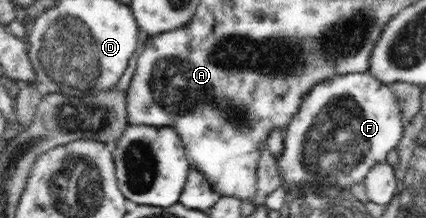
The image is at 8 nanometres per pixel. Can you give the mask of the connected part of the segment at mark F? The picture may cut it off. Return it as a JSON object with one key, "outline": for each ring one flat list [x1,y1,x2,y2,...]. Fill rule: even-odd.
{"outline":[[369,71,352,73,350,75,336,75,332,79,318,83,314,92,308,92,300,100,297,114,290,120,284,136,284,150,276,156,276,168,280,185,285,190,298,188,306,183,330,184,336,188,349,190,352,184,362,183,372,166,386,162,386,156,391,150,396,150,401,142,405,123,400,105,392,90,380,80,374,78]]}

